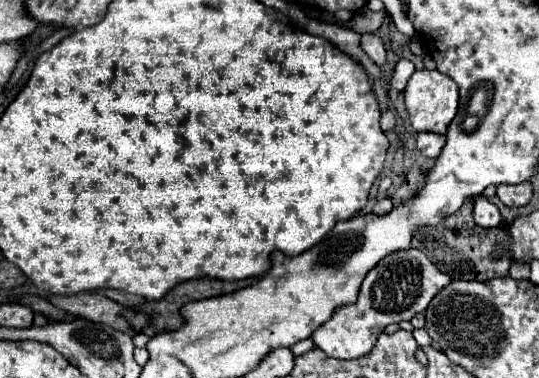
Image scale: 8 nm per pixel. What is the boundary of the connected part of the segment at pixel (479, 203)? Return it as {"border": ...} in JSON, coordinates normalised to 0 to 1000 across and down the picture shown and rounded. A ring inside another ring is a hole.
{"border":[[[883,521],[879,526],[879,585],[891,595],[891,601],[920,601],[928,595],[928,563],[920,553],[917,537],[909,537],[902,521]]]}

